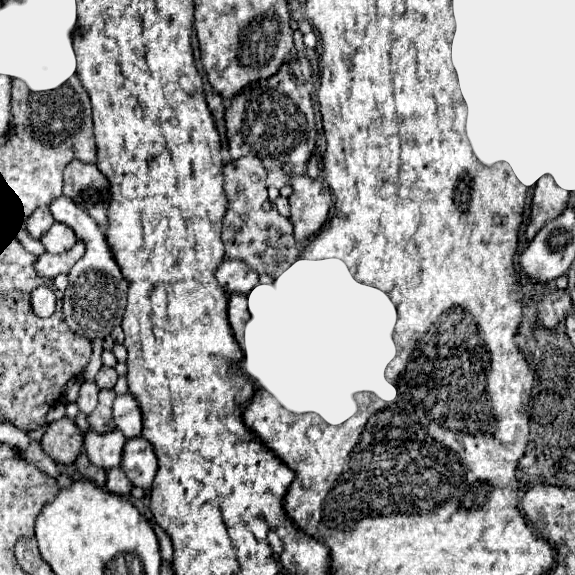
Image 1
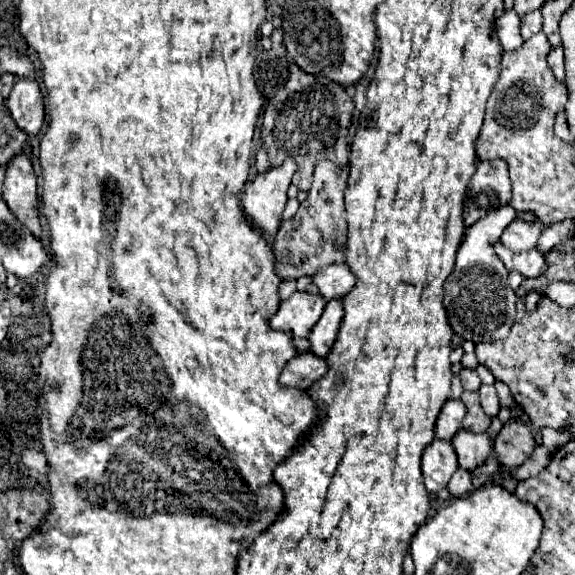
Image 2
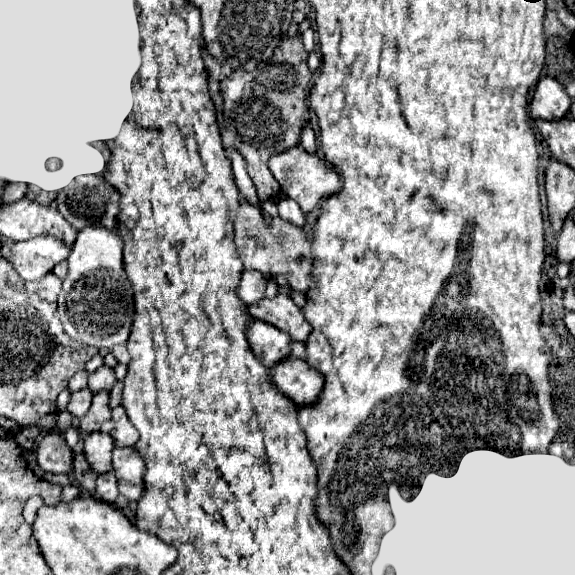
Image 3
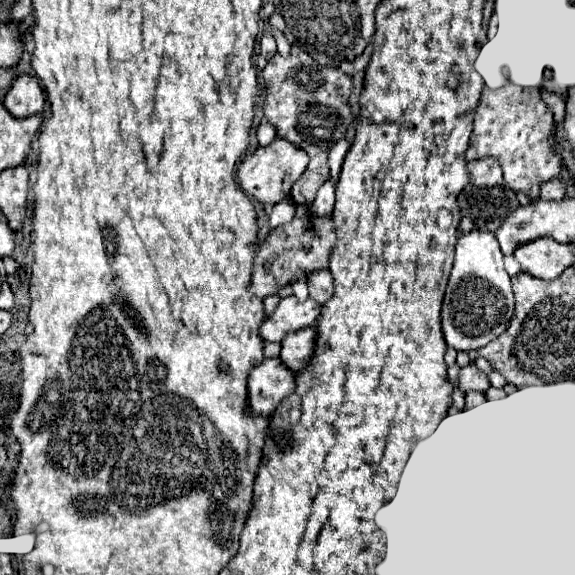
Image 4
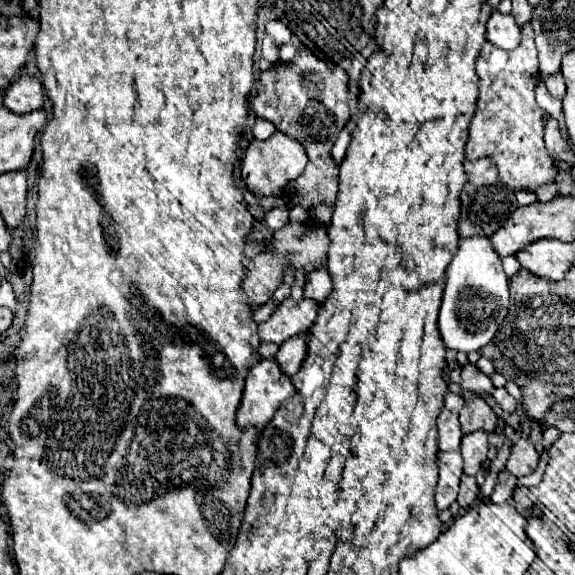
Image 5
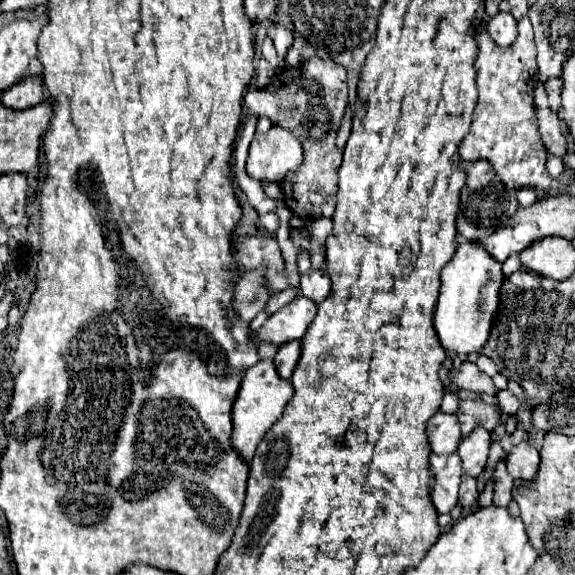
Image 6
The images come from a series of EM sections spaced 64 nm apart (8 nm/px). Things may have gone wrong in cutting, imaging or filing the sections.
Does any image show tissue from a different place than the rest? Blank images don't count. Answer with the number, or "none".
none

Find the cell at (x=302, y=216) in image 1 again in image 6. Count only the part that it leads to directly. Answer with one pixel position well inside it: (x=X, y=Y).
(x=272, y=156)

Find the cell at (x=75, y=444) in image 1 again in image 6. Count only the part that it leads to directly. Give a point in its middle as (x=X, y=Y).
(x=524, y=460)

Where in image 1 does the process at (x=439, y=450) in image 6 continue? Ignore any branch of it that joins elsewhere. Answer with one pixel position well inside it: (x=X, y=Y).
(x=127, y=417)

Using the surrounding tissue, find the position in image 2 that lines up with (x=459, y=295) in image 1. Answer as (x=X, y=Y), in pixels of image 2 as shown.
(x=115, y=295)

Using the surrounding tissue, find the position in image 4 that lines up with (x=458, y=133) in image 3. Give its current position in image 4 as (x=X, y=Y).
(x=116, y=133)

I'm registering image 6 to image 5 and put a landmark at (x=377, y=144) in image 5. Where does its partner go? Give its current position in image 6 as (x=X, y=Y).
(x=377, y=144)

